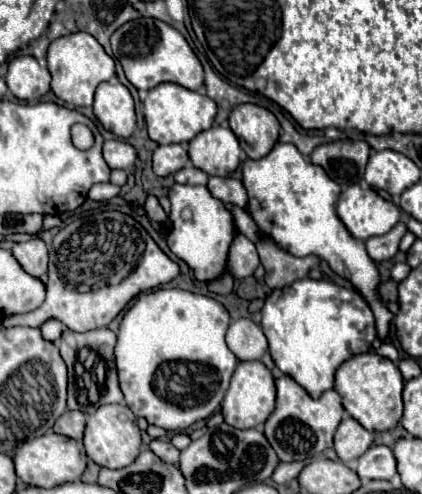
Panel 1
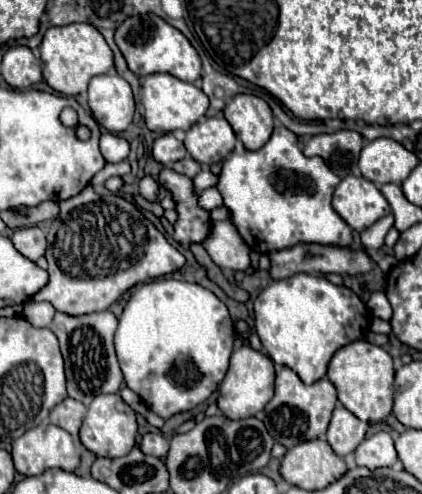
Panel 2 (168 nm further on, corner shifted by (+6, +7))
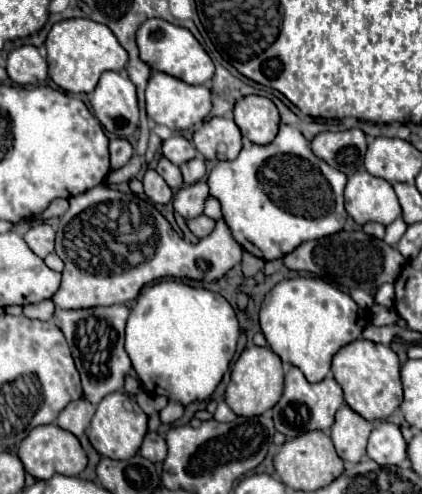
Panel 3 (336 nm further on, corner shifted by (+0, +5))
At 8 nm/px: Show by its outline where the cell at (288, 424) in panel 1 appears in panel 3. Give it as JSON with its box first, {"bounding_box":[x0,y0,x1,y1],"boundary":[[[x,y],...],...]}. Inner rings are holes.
{"bounding_box":[273,367,343,439],"boundary":[[[291,367],[285,373],[283,397],[273,407],[275,429],[281,431],[287,439],[293,439],[295,435],[301,435],[303,431],[313,431],[313,429],[327,431],[333,425],[333,417],[341,405],[343,405],[343,391],[339,383],[333,379],[333,375],[325,377],[319,383],[309,383],[297,367]]]}

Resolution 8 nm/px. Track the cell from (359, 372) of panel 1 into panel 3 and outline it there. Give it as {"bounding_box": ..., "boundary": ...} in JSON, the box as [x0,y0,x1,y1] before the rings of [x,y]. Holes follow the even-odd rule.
{"bounding_box":[331,339,403,421],"boundary":[[[357,339],[345,347],[341,347],[331,363],[331,371],[335,381],[341,385],[345,393],[345,403],[365,417],[367,421],[387,419],[403,401],[401,379],[399,379],[399,359],[397,353],[381,343],[373,343],[367,339]]]}

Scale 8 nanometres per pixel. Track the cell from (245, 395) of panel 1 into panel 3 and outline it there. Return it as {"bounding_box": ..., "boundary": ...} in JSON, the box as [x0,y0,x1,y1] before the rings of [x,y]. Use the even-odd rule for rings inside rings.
{"bounding_box":[225,347,283,417],"boundary":[[[247,347],[233,365],[231,381],[225,391],[225,403],[235,411],[235,415],[255,417],[271,407],[281,399],[283,393],[283,367],[279,355],[275,355],[269,347]]]}

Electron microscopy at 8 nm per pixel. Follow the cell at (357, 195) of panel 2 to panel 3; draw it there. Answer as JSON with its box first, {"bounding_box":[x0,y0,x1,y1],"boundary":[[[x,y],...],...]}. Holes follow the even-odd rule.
{"bounding_box":[345,170,401,225],"boundary":[[[359,170],[347,181],[345,209],[359,225],[369,221],[389,225],[401,215],[401,205],[391,183]]]}

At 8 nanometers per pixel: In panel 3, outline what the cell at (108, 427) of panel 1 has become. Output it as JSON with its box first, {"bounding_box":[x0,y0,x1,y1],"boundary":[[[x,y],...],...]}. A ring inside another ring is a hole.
{"bounding_box":[87,393,147,459],"boundary":[[[111,393],[107,395],[99,405],[91,419],[91,425],[87,429],[87,437],[91,445],[109,459],[131,459],[147,433],[147,415],[141,411],[135,399],[131,399],[127,393]]]}

